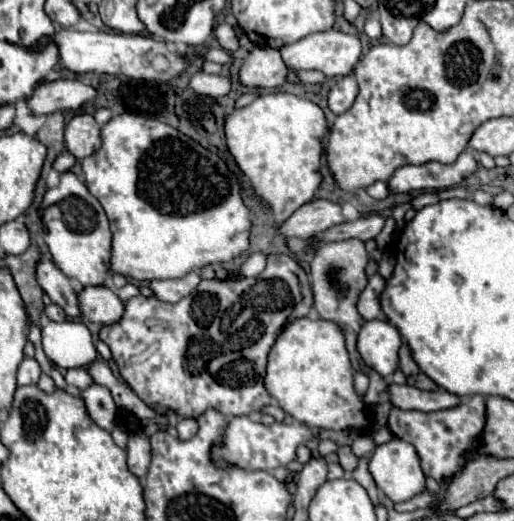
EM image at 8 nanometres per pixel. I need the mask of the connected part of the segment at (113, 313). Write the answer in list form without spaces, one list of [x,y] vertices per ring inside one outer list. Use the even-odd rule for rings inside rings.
[[[100,285],[100,287],[84,287],[78,293],[80,299],[80,311],[82,315],[98,325],[112,325],[118,323],[124,313],[124,303],[118,299],[118,295]]]

